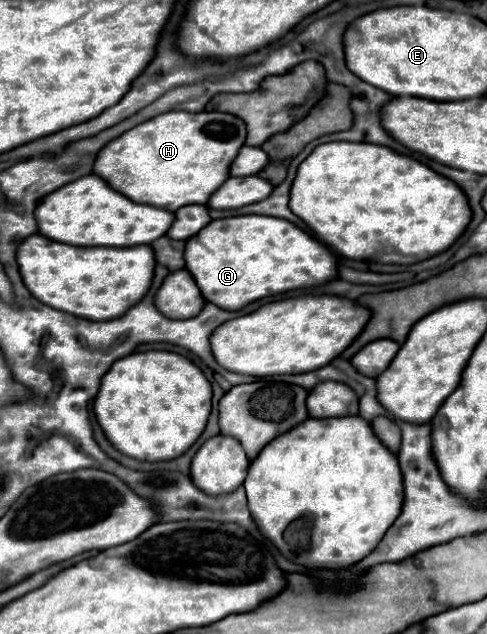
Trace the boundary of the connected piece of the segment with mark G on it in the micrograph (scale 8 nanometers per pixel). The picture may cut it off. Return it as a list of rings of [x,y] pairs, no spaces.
[[[241,215],[211,221],[205,229],[201,229],[201,233],[197,233],[197,237],[191,237],[187,241],[185,263],[195,283],[199,285],[203,297],[209,303],[215,303],[217,307],[229,311],[239,311],[245,305],[259,301],[263,297],[273,297],[295,289],[319,287],[323,283],[337,279],[339,275],[337,257],[327,245],[313,239],[309,233],[305,233],[303,229],[285,219],[265,215]]]

